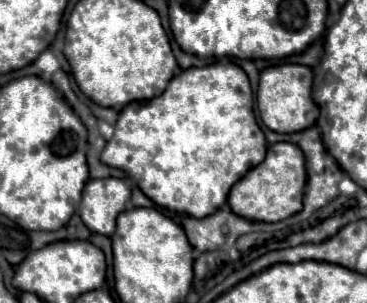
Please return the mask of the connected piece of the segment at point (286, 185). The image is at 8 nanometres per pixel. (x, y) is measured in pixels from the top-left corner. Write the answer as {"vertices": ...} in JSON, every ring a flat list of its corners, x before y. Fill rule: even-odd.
{"vertices":[[273,143,267,147,267,157,247,171,229,193,229,207,251,221,275,223,301,211,303,187,305,187,305,157,295,143]]}

